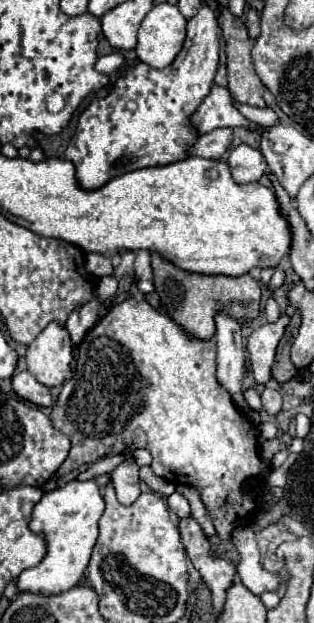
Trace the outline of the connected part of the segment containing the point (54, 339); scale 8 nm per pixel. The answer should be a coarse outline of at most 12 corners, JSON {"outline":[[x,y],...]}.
{"outline":[[57,322],[27,348],[29,372],[49,388],[65,382],[71,336]]}

